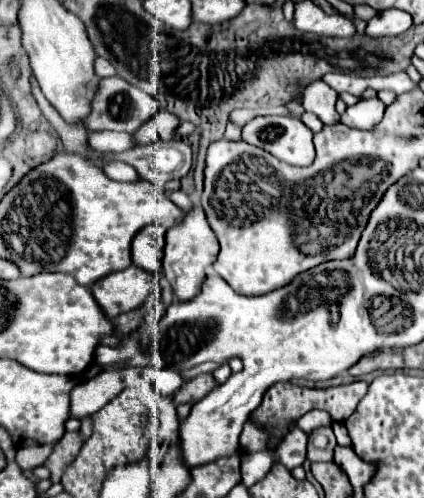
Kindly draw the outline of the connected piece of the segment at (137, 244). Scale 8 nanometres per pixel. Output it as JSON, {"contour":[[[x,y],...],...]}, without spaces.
{"contour":[[[162,226],[142,228],[132,240],[132,262],[154,274],[160,274],[164,244],[166,244],[166,230]]]}

